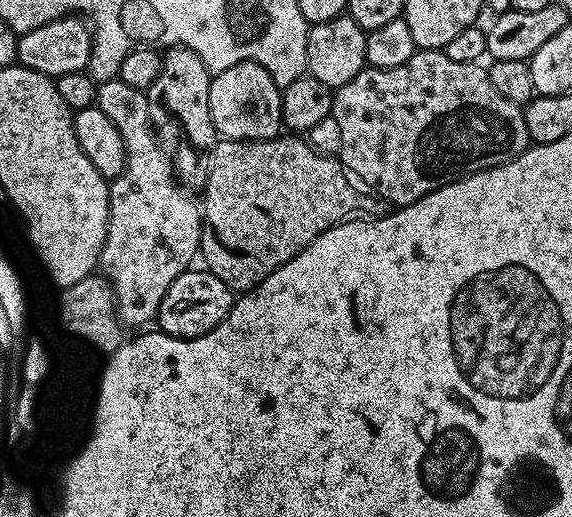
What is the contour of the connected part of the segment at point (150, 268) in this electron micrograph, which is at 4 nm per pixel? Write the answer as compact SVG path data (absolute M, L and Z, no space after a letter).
M118 79L113 81L101 81L98 82L95 91L95 105L110 119L113 123L113 127L117 127L117 131L125 143L125 155L127 156L125 167L116 175L116 177L114 177L109 185L109 219L107 220L107 234L105 235L103 250L99 256L98 268L101 270L102 276L106 277L111 283L111 289L115 292L115 308L119 310L119 319L123 322L124 326L131 327L131 325L143 325L139 327L147 327L150 326L147 325L150 321L152 324L152 322L158 318L161 299L165 299L165 291L169 291L173 279L177 279L177 275L186 273L188 269L192 268L194 261L191 260L193 260L194 257L196 260L197 254L200 252L199 234L201 232L201 205L196 198L195 201L191 198L194 196L192 196L184 186L179 184L179 179L175 176L175 167L171 160L171 154L165 148L160 134L151 123L149 103L147 102L147 95L144 90L129 87L129 83L125 83Z

